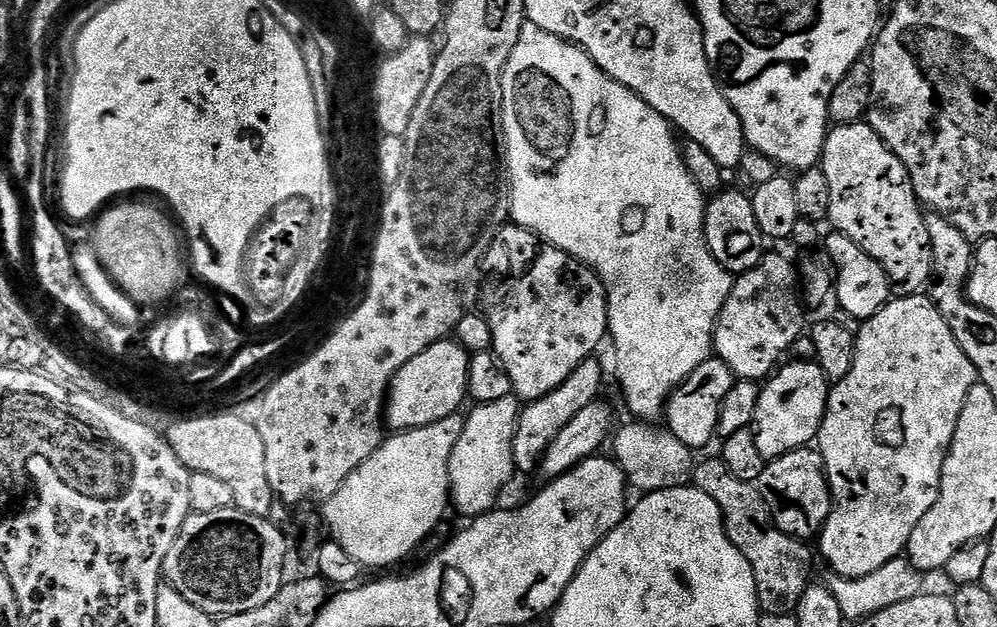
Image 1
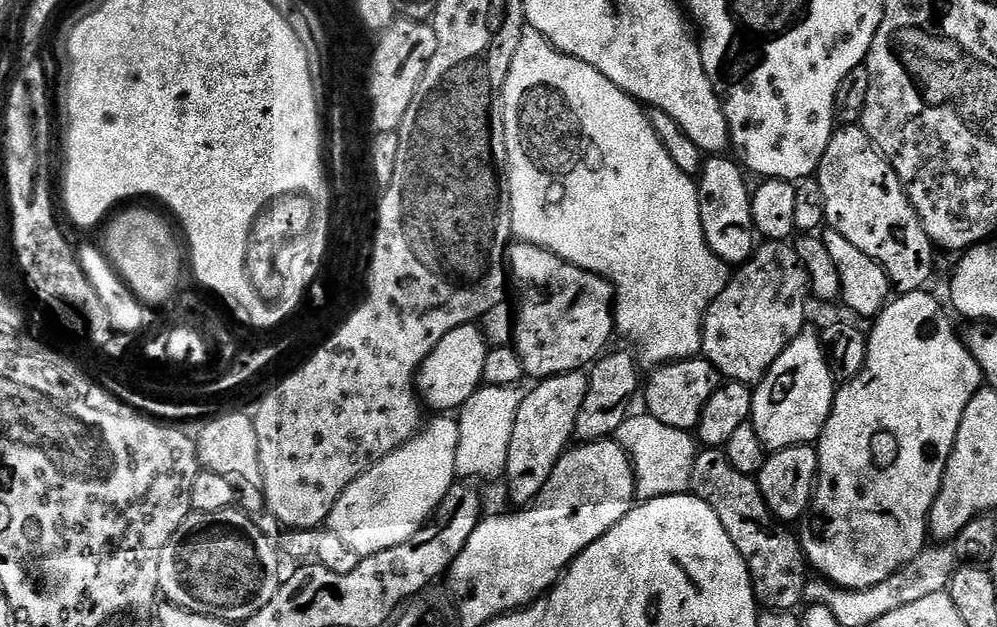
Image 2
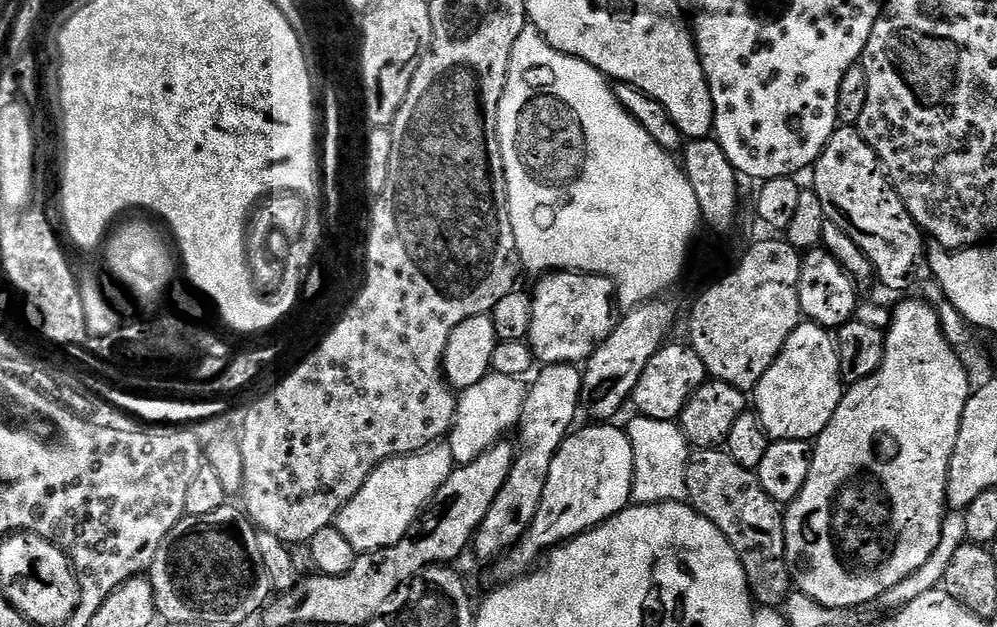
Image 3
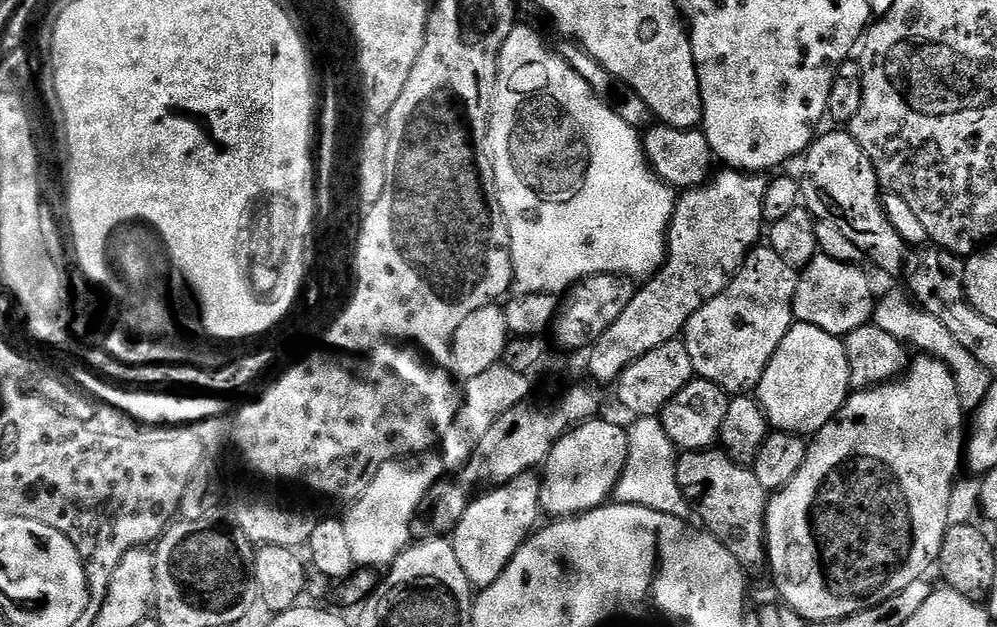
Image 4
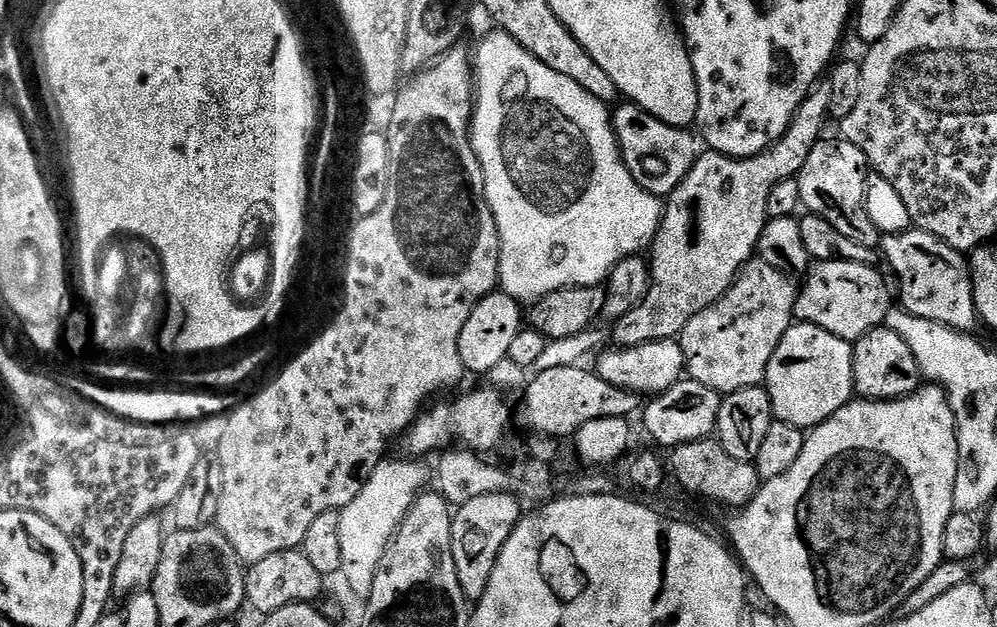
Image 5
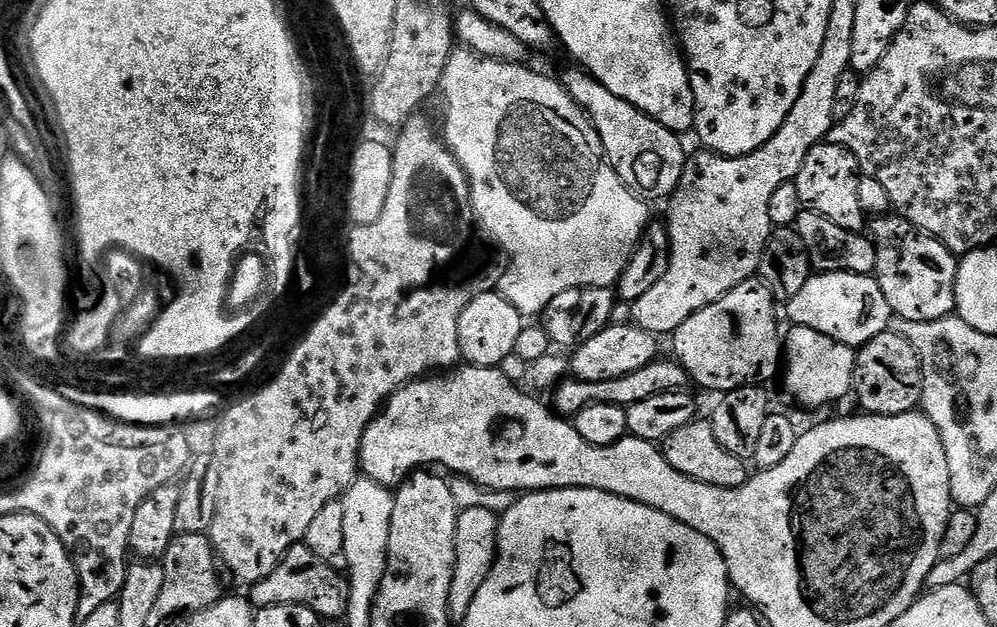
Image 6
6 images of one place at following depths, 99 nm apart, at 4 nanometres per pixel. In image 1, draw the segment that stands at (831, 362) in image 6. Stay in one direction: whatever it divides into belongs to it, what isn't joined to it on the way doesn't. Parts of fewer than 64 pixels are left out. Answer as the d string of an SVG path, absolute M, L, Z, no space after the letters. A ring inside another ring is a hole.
M796 360L793 364L787 364L777 367L761 387L758 410L752 419L751 430L754 434L754 443L758 445L758 451L762 453L762 458L766 462L776 460L782 454L790 454L799 448L809 447L819 437L822 418L828 405L830 381L824 376L823 370L815 362L808 361L807 364L804 360Z

